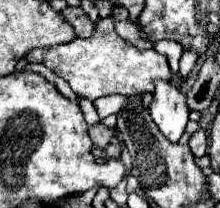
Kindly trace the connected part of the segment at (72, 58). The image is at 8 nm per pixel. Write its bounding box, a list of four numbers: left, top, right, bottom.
[27,17,171,101]

